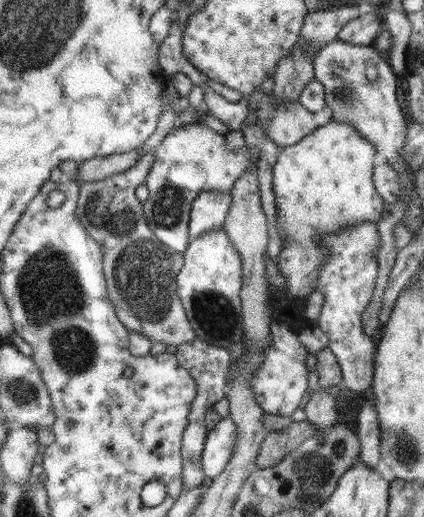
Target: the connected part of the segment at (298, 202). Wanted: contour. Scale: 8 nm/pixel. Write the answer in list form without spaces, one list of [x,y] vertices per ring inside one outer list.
[[[331,118],[327,124],[316,128],[307,134],[300,142],[292,146],[282,147],[273,168],[273,191],[277,208],[277,228],[287,234],[289,241],[280,250],[277,266],[282,272],[286,286],[277,291],[269,284],[267,290],[267,308],[271,316],[270,337],[272,344],[264,349],[264,362],[260,364],[256,376],[251,378],[256,403],[266,413],[276,414],[290,418],[304,398],[308,389],[309,372],[306,370],[307,350],[298,342],[298,330],[302,330],[309,323],[302,316],[302,308],[305,298],[315,291],[318,286],[318,277],[321,262],[325,260],[325,254],[319,247],[321,238],[326,232],[337,232],[345,226],[353,226],[355,222],[378,222],[380,214],[384,212],[385,202],[375,191],[373,185],[374,157],[377,155],[375,146],[369,140],[361,136],[352,125],[338,123]]]

